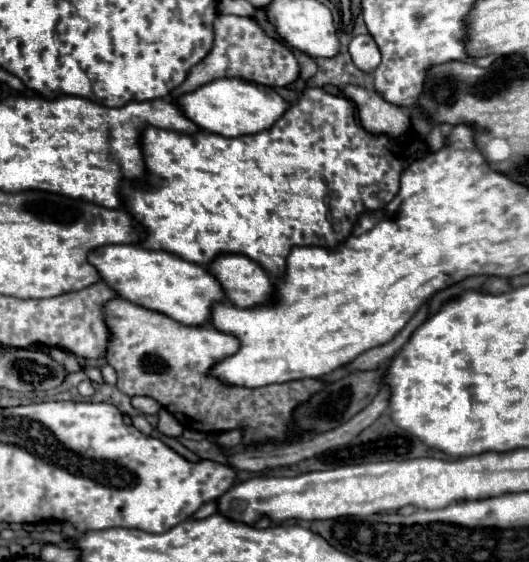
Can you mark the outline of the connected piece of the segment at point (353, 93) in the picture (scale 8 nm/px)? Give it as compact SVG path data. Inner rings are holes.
M348 84L344 96L350 98L358 108L358 118L362 128L370 134L386 134L392 140L402 140L410 130L410 116L406 108L386 102L376 90Z

